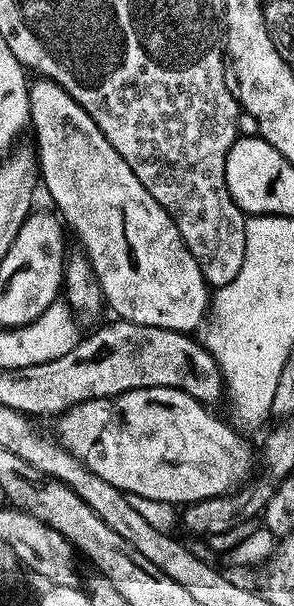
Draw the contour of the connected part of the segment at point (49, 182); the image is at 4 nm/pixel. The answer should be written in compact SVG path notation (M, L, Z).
M36 77L30 83L31 91L29 92L29 108L31 109L30 129L35 129L34 149L37 151L37 165L41 175L41 186L47 189L49 197L55 201L54 209L56 211L63 210L62 217L75 229L75 234L79 237L81 250L86 255L88 261L91 262L91 270L98 287L102 290L102 301L107 306L111 305L112 315L118 316L122 321L132 322L133 324L145 324L146 326L156 326L157 328L169 328L170 330L181 330L184 332L194 331L195 321L199 317L204 317L205 311L209 306L209 287L203 280L203 273L197 264L197 260L193 260L193 256L189 252L189 248L183 243L181 232L177 228L177 224L169 216L169 212L165 212L165 208L161 204L157 204L157 200L145 188L145 184L141 184L141 180L133 172L133 168L129 168L129 164L121 156L121 152L117 152L117 148L113 148L113 144L109 144L109 140L101 132L101 128L97 128L97 124L89 116L89 112L85 112L85 108L81 108L81 104L77 104L77 100L73 100L73 96L69 96L69 92L65 92L60 86L51 82L48 78Z

